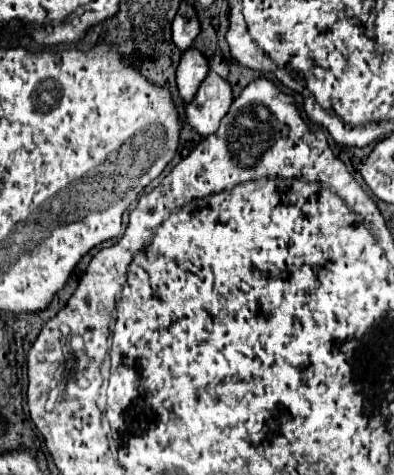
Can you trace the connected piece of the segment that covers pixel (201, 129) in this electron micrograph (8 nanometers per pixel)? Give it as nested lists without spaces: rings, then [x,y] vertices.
[[[208,73],[194,99],[186,105],[188,123],[200,133],[210,135],[218,129],[220,119],[232,103],[232,87],[218,73]]]

